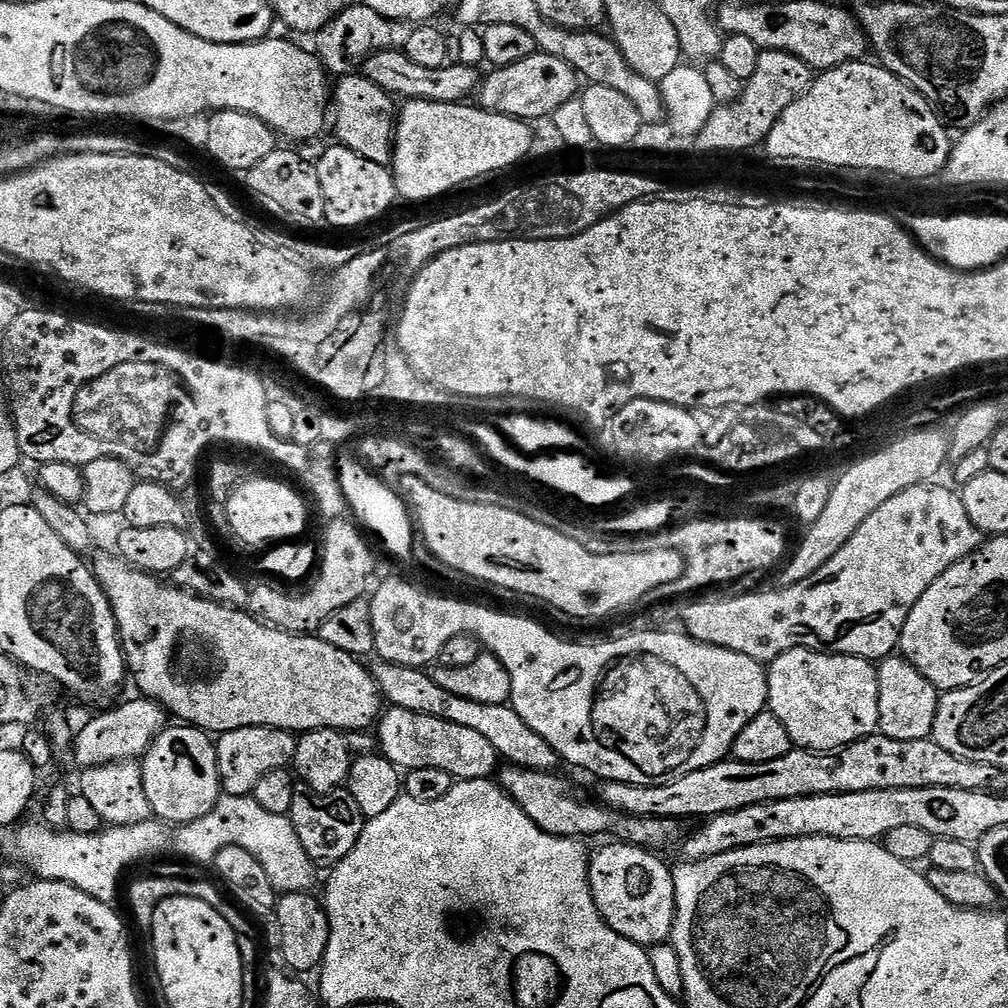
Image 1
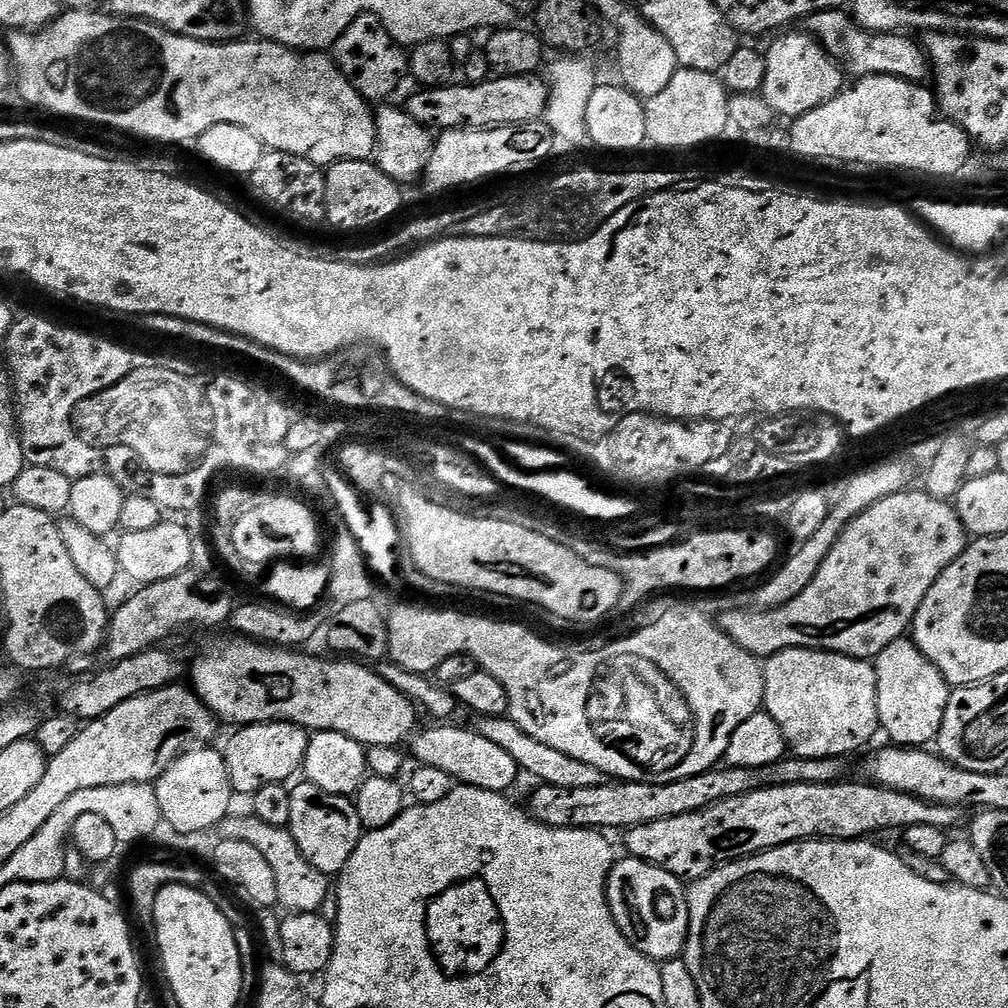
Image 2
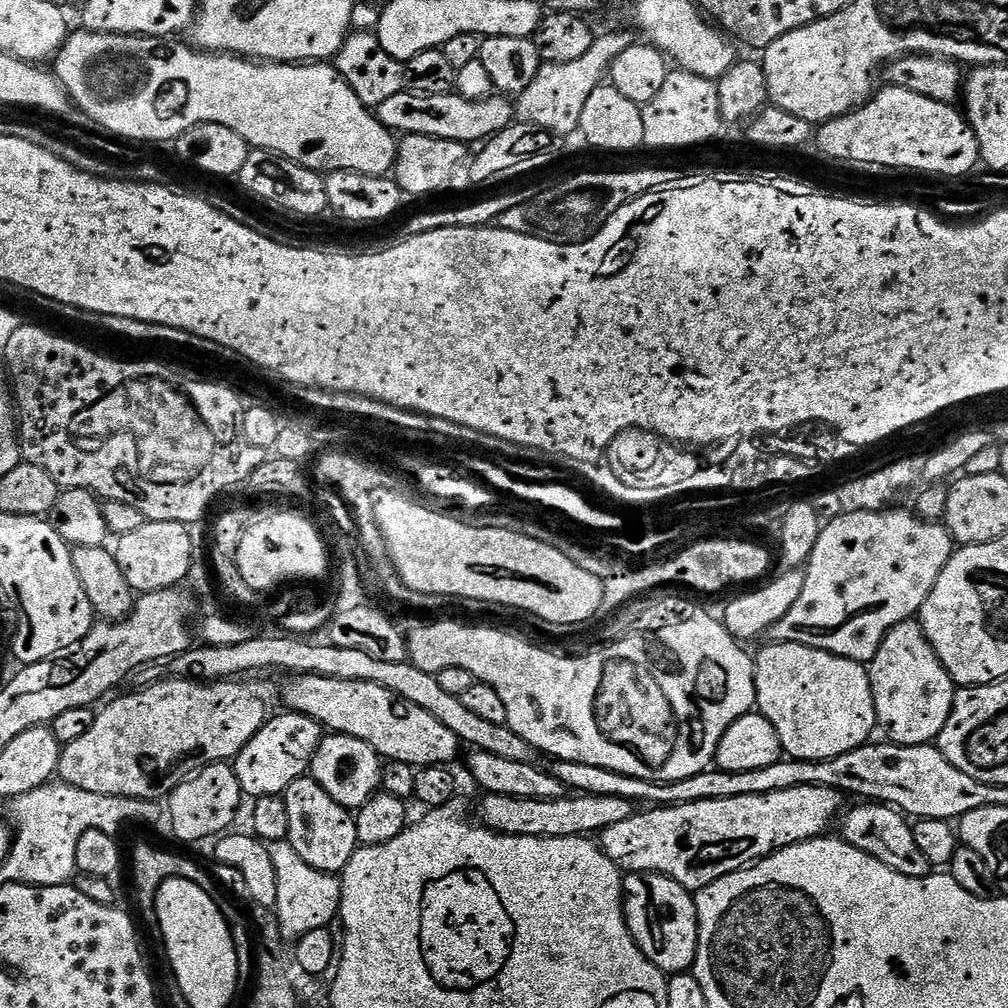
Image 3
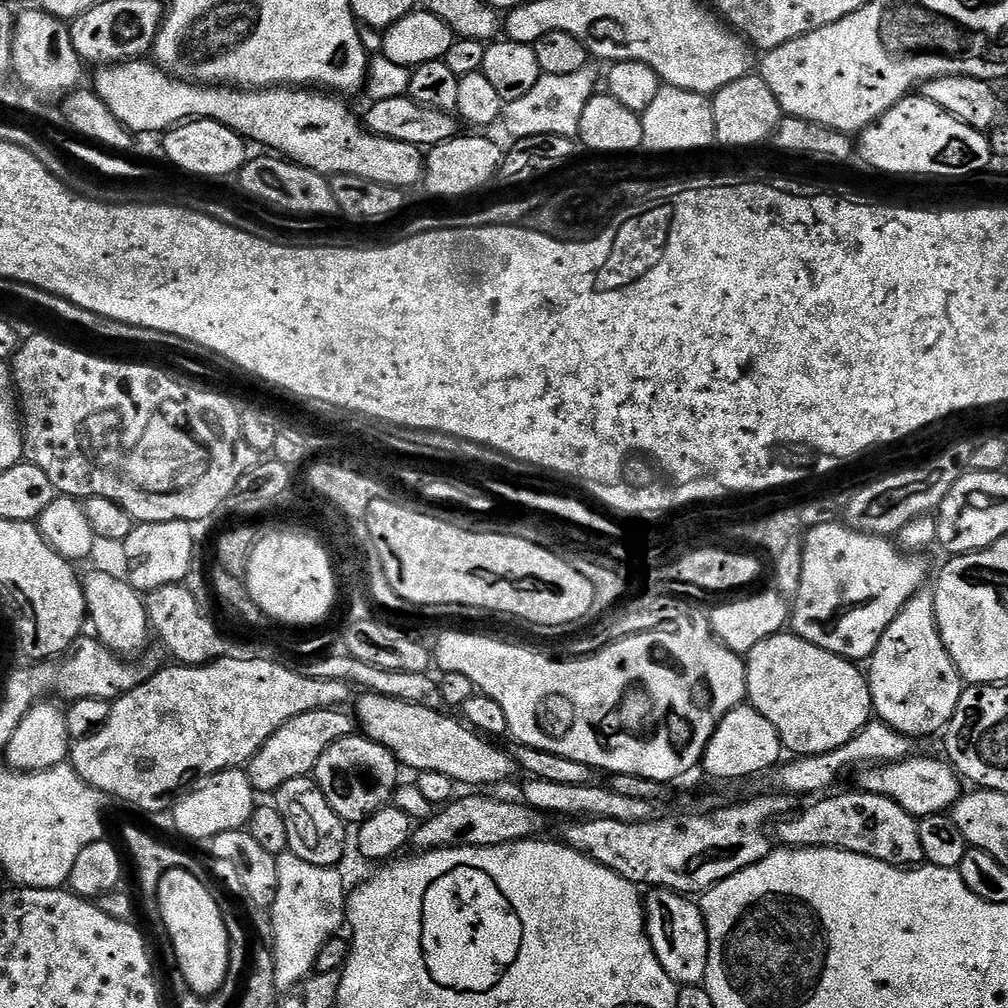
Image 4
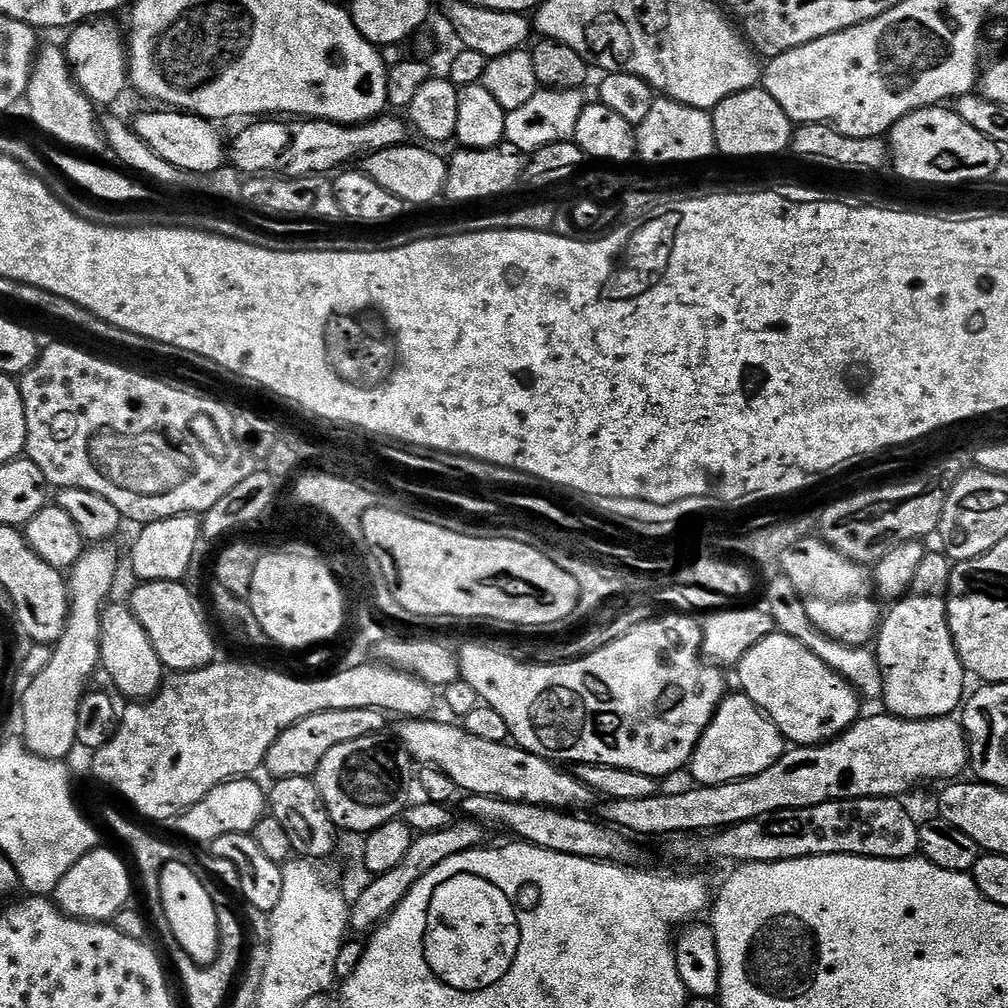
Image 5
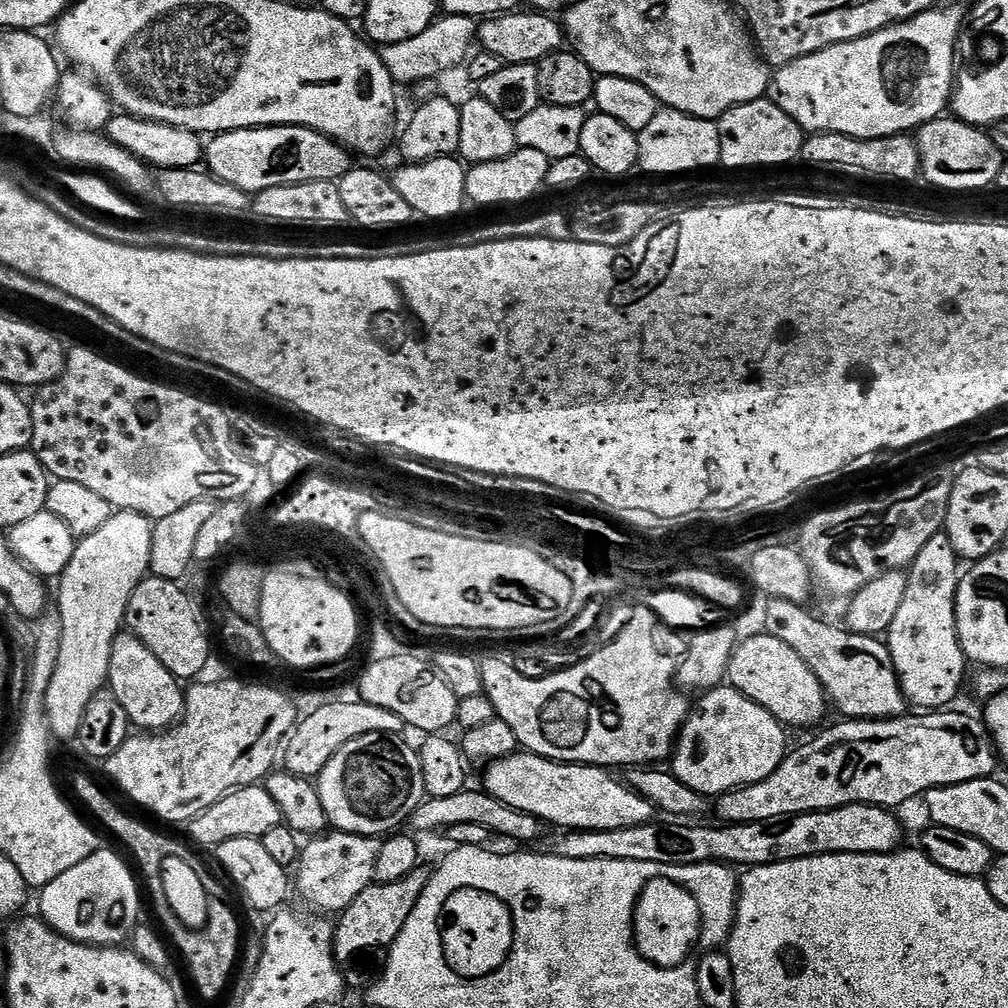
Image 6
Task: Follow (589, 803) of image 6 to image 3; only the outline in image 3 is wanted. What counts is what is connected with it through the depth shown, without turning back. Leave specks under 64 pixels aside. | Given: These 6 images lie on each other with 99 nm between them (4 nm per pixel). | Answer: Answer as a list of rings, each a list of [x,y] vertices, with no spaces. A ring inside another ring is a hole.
[[[325,676],[287,677],[284,689],[278,696],[284,699],[285,709],[301,712],[314,718],[329,733],[353,736],[376,749],[385,761],[397,760],[400,764],[416,764],[417,769],[427,768],[430,764],[451,765],[452,759],[462,751],[460,739],[438,722],[431,714],[426,714],[422,706],[406,702],[398,694],[378,686],[374,682],[356,682],[342,678]]]

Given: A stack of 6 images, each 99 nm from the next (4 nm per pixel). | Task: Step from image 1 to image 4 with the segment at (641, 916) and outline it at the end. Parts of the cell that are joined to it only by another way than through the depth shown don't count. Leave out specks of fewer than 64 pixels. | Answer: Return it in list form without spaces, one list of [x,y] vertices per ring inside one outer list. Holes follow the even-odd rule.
[[[652,888],[649,893],[649,896],[647,893],[643,897],[644,918],[648,925],[650,946],[654,946],[654,954],[658,954],[662,970],[670,974],[677,986],[703,985],[710,942],[704,912],[699,903],[687,895],[672,892],[669,888]]]

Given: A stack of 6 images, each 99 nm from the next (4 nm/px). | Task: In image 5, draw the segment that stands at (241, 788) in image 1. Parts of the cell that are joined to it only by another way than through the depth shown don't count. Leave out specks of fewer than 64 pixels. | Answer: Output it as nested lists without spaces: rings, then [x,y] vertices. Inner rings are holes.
[[[326,710],[318,714],[310,714],[310,718],[302,718],[294,722],[270,746],[263,767],[268,768],[273,781],[286,778],[315,777],[318,766],[334,746],[342,746],[342,742],[354,742],[358,738],[375,736],[385,731],[389,717],[378,710]]]

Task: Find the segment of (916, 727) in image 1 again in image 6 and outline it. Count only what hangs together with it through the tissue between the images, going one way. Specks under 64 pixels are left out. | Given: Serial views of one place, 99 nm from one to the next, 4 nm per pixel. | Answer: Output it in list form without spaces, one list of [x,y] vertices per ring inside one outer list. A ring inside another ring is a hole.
[[[947,534],[930,538],[918,558],[907,569],[906,598],[898,615],[888,627],[886,643],[894,670],[900,679],[905,701],[916,710],[944,710],[966,684],[966,657],[956,629],[956,591],[962,575],[961,557],[957,556]]]

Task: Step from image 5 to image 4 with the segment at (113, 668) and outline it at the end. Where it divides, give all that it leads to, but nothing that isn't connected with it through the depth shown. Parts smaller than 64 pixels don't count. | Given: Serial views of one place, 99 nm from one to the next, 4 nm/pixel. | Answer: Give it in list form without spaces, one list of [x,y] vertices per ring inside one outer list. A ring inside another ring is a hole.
[[[92,572],[82,580],[84,597],[88,607],[87,619],[93,628],[95,639],[100,640],[108,649],[128,658],[136,658],[149,647],[150,625],[148,605],[145,597],[137,592],[127,579],[115,576],[112,572]]]

